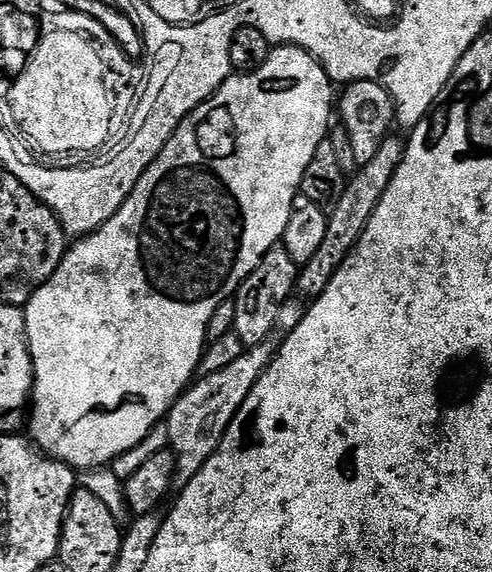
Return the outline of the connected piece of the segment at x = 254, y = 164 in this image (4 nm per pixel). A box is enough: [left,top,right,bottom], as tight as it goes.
[23,46,335,472]

